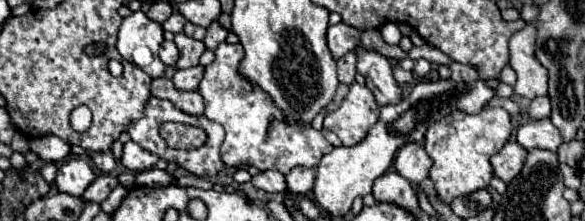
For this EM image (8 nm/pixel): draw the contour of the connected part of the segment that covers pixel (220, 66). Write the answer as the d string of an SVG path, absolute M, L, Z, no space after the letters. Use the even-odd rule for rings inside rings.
M221 43L215 49L215 61L205 67L205 75L199 83L199 93L205 99L205 117L217 121L225 129L225 141L221 145L221 159L227 167L239 165L253 165L259 171L275 169L287 175L295 165L301 167L315 167L319 159L333 149L325 141L325 137L315 131L313 127L307 129L303 125L285 125L279 121L283 113L275 109L271 97L267 97L255 85L243 81L237 73L237 65L243 59L243 47ZM275 119L275 121L273 121ZM273 121L271 131L267 131L269 123Z

